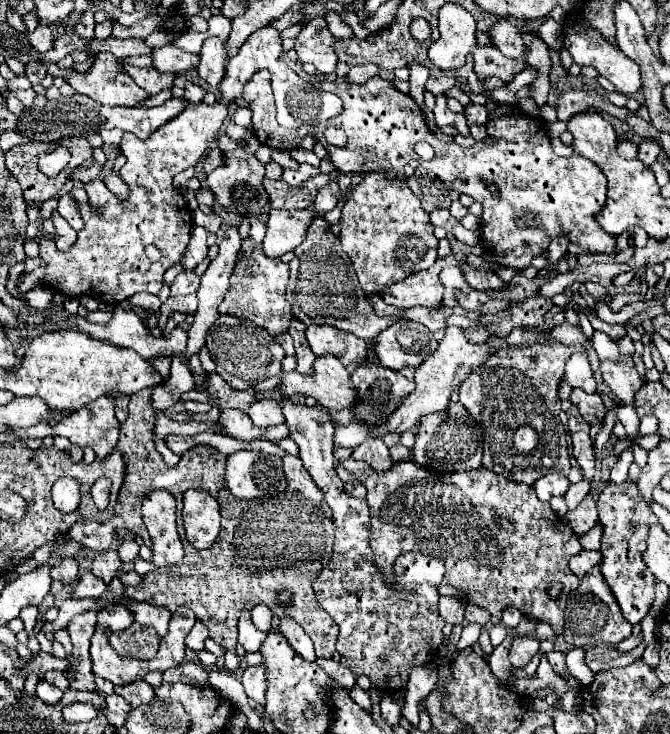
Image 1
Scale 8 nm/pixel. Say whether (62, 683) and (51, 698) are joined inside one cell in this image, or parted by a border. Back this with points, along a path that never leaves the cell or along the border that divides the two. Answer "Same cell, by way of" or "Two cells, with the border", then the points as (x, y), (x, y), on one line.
Two cells, with the border (43, 679), (46, 680), (46, 682), (49, 682), (50, 684), (57, 686), (58, 688), (60, 688), (60, 690), (63, 691)

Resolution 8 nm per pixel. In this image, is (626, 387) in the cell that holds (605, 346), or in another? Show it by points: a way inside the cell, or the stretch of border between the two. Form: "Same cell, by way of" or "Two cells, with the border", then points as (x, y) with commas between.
Two cells, with the border (600, 360), (610, 359), (613, 361), (619, 361), (621, 359), (621, 349), (618, 348), (616, 341)

